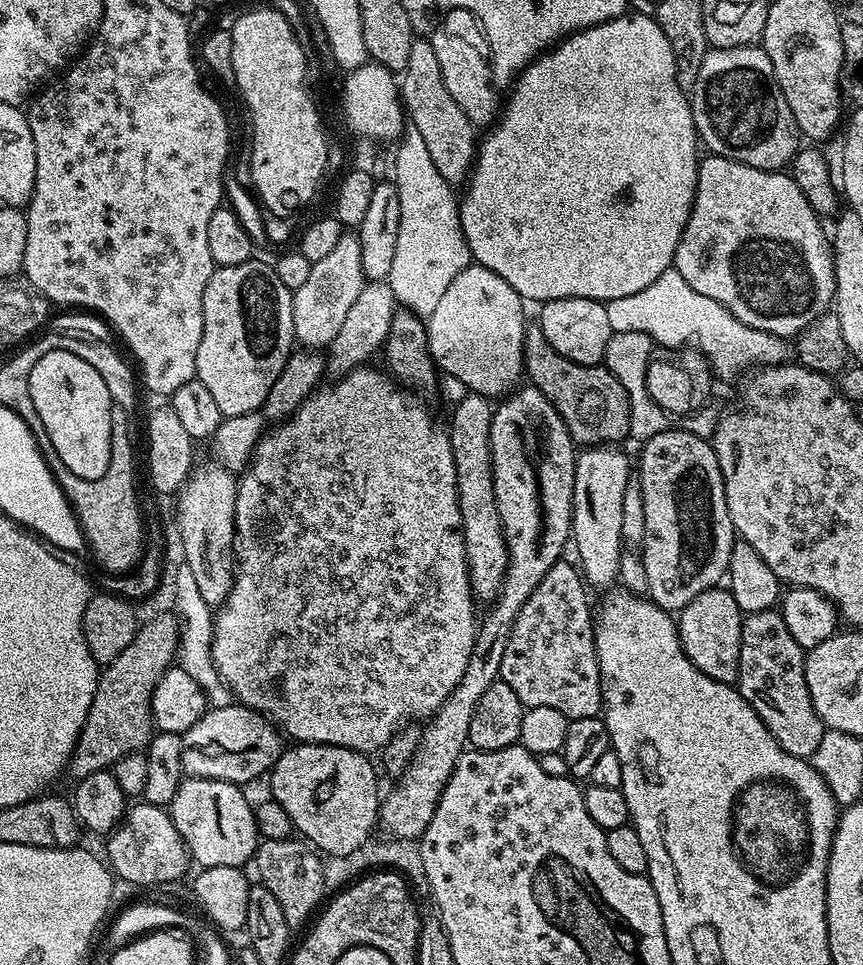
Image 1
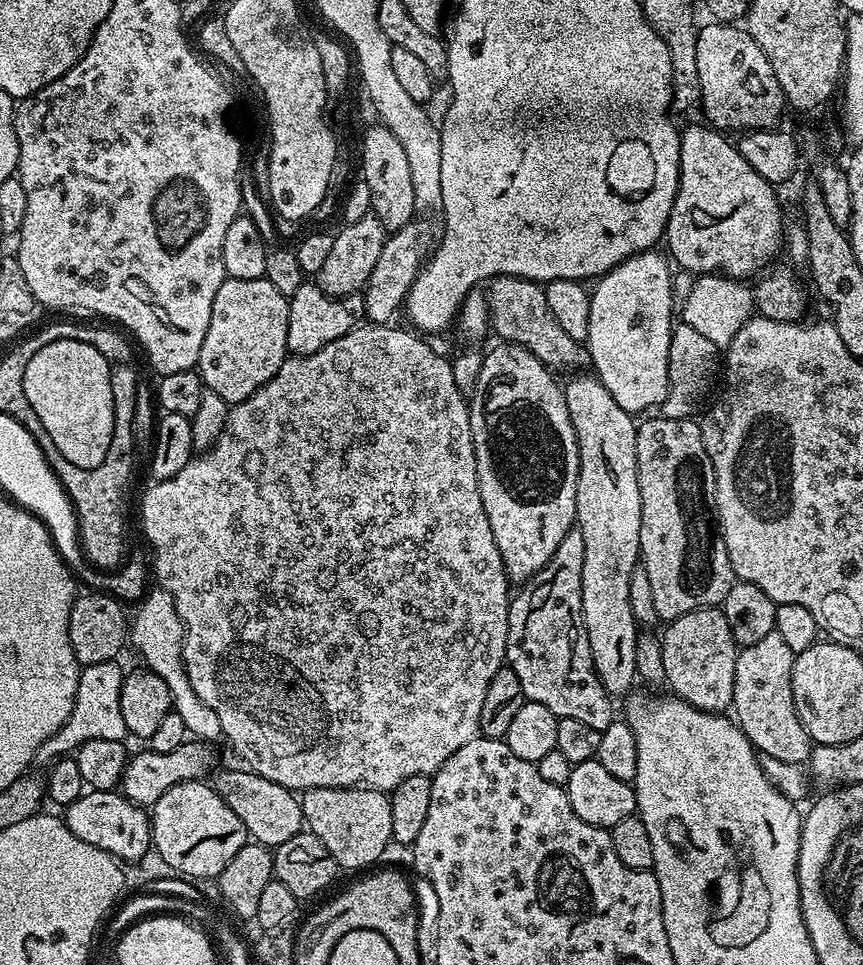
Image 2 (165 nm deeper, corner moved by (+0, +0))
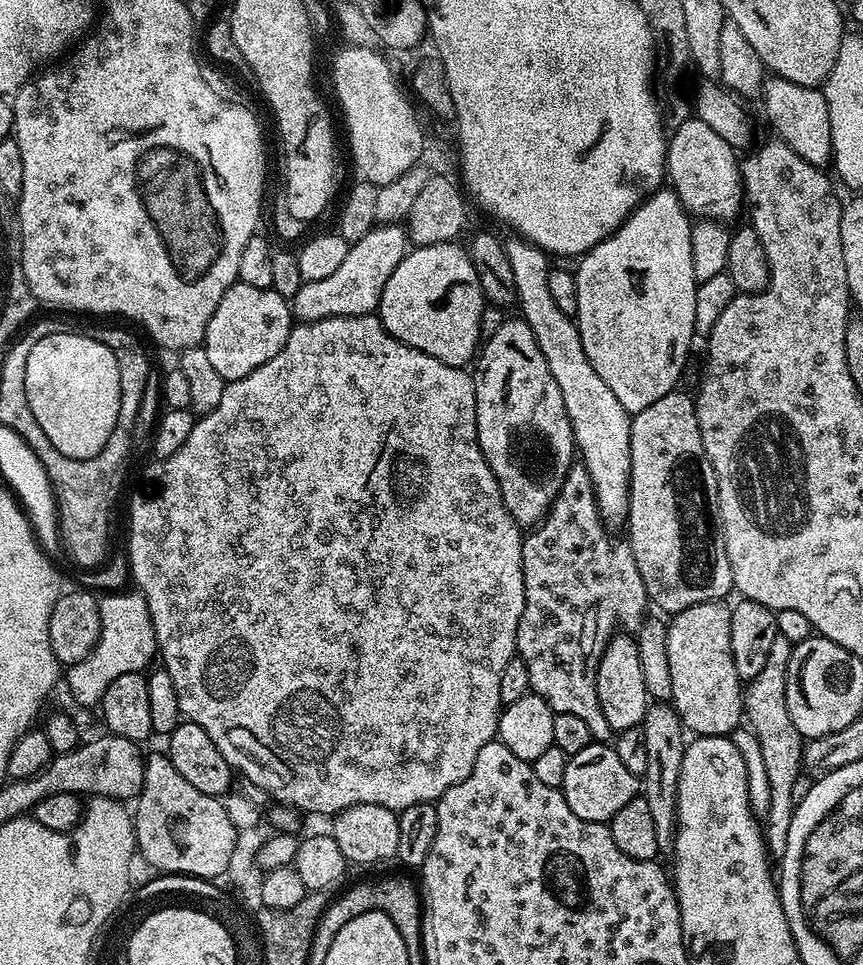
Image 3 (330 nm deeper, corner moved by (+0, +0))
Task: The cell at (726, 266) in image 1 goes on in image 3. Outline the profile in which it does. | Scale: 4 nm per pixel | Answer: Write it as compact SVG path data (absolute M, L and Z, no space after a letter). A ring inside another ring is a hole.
M695 118L675 128L666 143L666 180L688 213L696 218L729 222L739 214L740 208L742 212L745 198L737 149L722 142L706 122Z

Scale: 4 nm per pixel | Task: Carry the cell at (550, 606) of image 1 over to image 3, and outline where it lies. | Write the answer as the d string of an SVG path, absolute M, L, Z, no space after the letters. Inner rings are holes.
M573 463L572 469L566 474L562 482L562 490L554 498L554 502L548 508L548 514L531 529L532 532L523 537L522 546L522 574L524 575L524 609L522 618L518 622L518 634L516 635L516 650L518 659L530 670L530 689L535 695L541 696L552 708L553 712L562 714L575 714L577 718L582 718L586 726L590 726L590 734L593 741L608 742L613 739L614 733L610 722L606 722L606 717L602 715L602 706L598 706L598 690L596 689L596 668L600 664L600 655L604 653L604 645L608 643L613 635L615 624L621 624L621 629L635 630L644 623L646 613L650 608L650 601L646 594L646 586L642 582L642 574L638 574L638 562L634 562L634 554L626 542L612 545L612 540L608 537L609 529L603 520L600 519L600 511L594 498L594 486L590 482L590 474L584 469L583 463Z

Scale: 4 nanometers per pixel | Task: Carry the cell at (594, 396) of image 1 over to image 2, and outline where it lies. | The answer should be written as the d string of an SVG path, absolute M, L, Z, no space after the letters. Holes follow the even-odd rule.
M492 277L486 284L491 331L496 331L501 341L522 346L551 370L558 370L571 360L587 361L587 347L581 341L570 338L570 334L564 333L562 326L558 326L558 321L554 319L554 314L550 314L550 305L546 302L544 289L543 283L526 278Z

